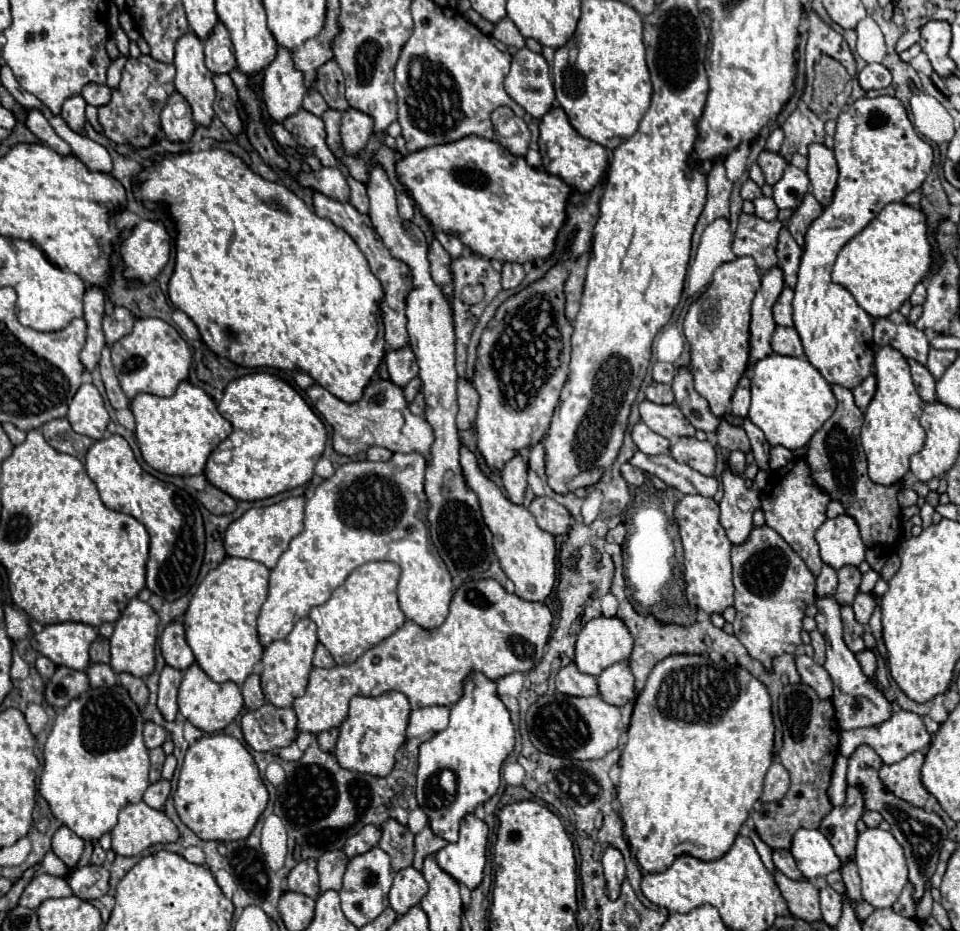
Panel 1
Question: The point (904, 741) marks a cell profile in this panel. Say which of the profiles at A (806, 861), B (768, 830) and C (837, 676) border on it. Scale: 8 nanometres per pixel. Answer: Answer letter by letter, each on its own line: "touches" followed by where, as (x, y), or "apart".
A: apart
B: touches (838, 741)
C: touches (872, 726)

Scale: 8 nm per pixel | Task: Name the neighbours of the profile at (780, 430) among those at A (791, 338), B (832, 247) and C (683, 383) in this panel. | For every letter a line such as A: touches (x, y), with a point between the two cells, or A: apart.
A: touches (787, 355)
B: touches (818, 371)
C: apart

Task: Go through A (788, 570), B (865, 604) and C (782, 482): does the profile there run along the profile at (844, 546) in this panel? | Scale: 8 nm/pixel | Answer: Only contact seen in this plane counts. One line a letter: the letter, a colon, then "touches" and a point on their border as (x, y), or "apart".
A: apart
B: apart
C: touches (817, 543)

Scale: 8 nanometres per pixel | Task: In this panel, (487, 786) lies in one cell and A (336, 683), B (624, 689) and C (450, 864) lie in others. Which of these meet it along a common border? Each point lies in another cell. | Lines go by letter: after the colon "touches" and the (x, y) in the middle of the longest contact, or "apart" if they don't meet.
A: touches (466, 680)
B: apart
C: touches (458, 827)

